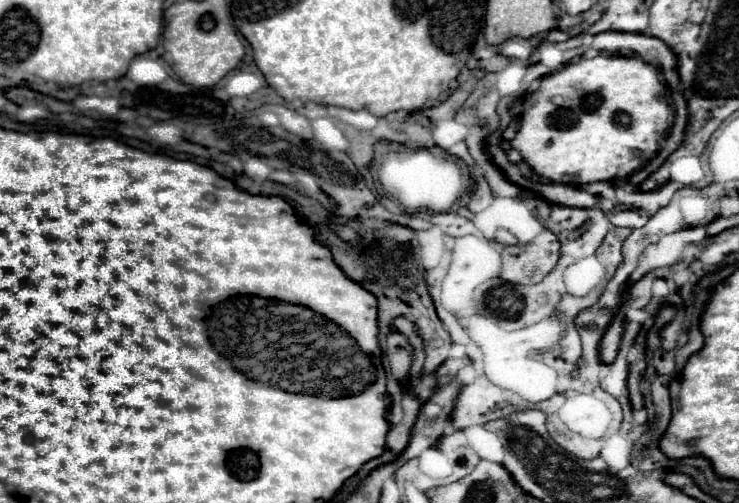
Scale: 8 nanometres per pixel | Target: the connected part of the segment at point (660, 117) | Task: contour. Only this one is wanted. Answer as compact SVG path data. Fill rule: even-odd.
M595 56L579 58L563 72L557 70L541 80L539 90L523 104L521 130L511 140L511 146L521 152L523 160L541 176L571 184L585 186L593 182L605 182L625 178L637 170L659 150L659 140L671 130L671 108L667 102L667 88L659 80L657 68L643 62L639 56Z

